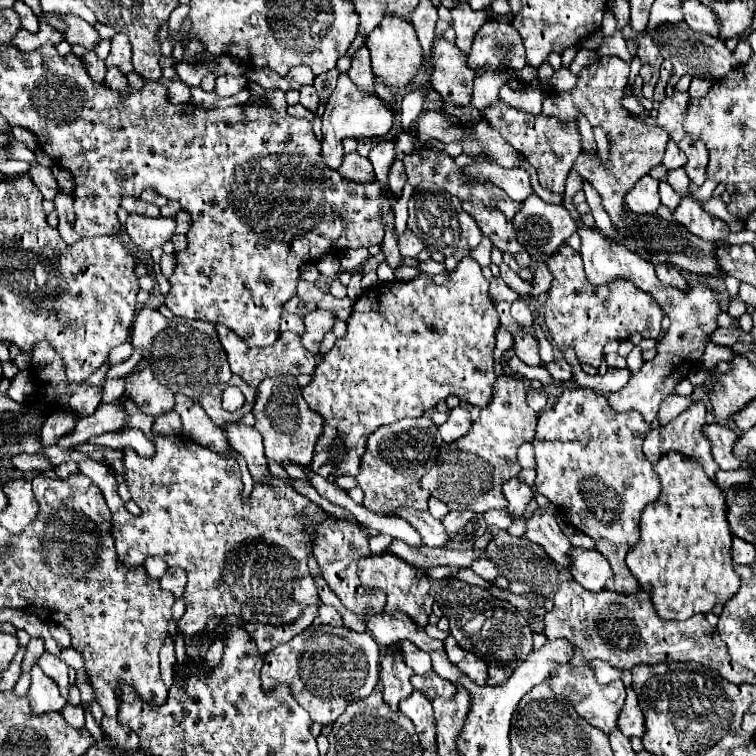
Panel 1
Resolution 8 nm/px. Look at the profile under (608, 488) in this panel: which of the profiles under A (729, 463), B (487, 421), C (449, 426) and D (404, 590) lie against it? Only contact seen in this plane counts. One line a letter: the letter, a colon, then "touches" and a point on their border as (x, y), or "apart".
A: apart
B: touches (535, 428)
C: apart
D: apart

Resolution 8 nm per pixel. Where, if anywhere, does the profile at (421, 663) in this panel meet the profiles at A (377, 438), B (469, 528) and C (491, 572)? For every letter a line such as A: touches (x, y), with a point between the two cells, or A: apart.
A: apart
B: apart
C: apart

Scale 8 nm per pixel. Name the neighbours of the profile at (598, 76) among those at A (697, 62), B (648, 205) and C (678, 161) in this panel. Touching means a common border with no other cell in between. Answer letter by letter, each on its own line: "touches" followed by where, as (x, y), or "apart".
A: apart
B: touches (632, 187)
C: touches (664, 151)

